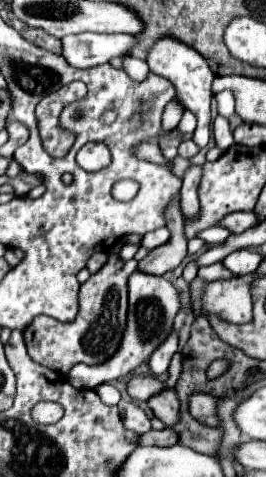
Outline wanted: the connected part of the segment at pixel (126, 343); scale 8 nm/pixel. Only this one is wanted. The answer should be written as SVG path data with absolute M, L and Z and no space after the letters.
M140 271L132 273L128 279L128 319L126 319L124 337L116 353L92 367L86 363L74 365L68 373L68 383L76 389L94 389L106 381L130 375L136 367L148 363L150 355L168 339L178 311L180 311L180 293L168 279L144 275Z

